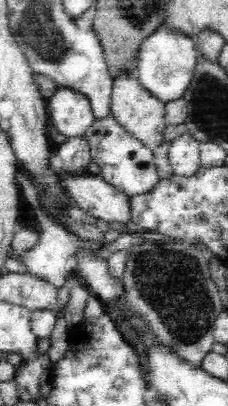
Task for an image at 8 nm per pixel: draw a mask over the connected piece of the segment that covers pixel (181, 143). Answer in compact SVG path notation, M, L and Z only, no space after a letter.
M182 134L171 141L167 157L174 174L188 178L201 167L199 142L193 135Z

